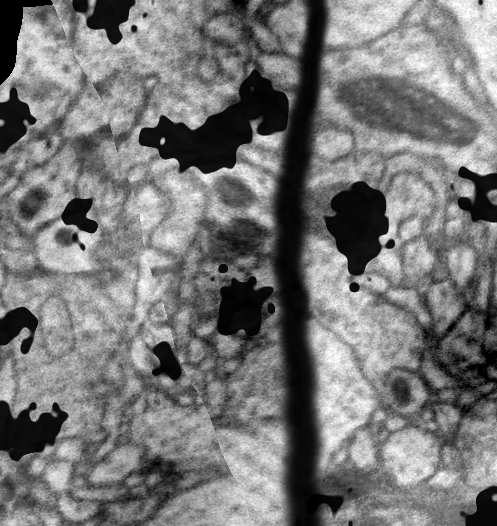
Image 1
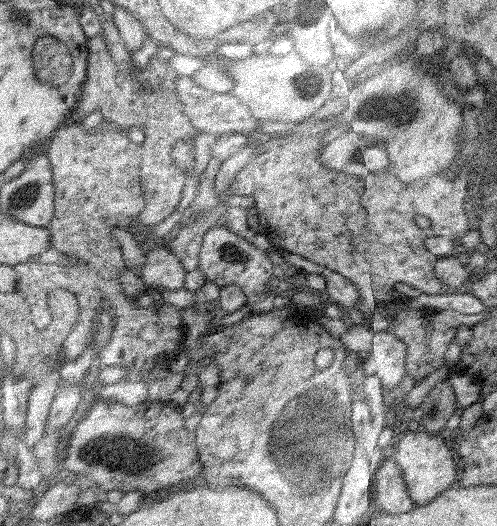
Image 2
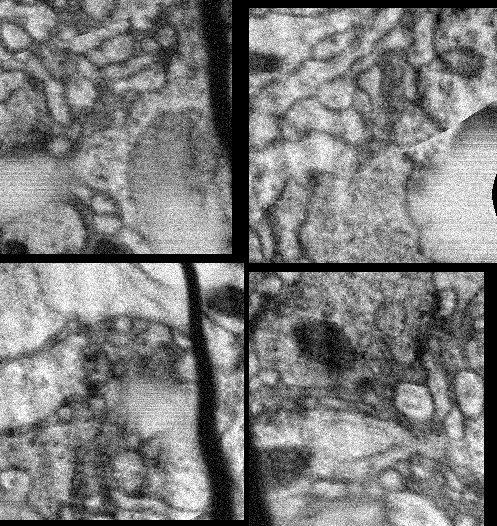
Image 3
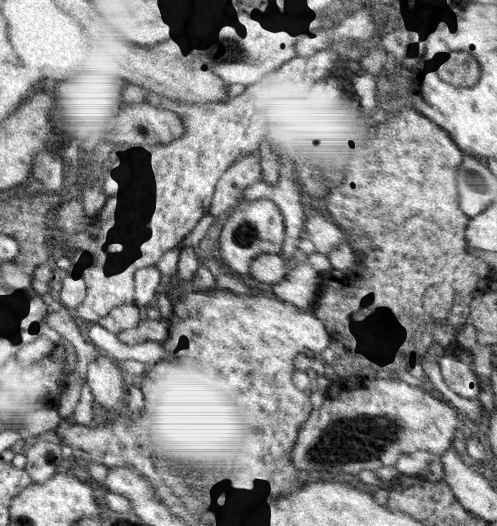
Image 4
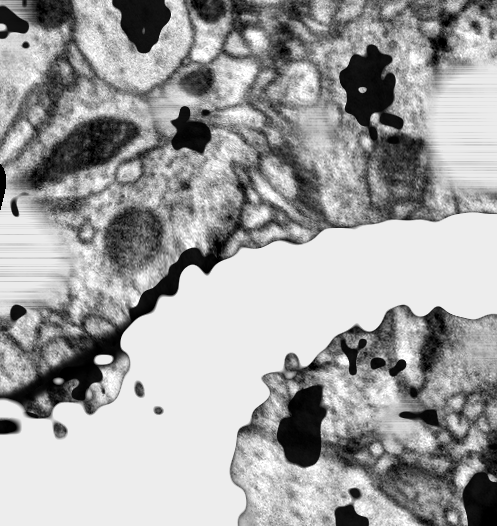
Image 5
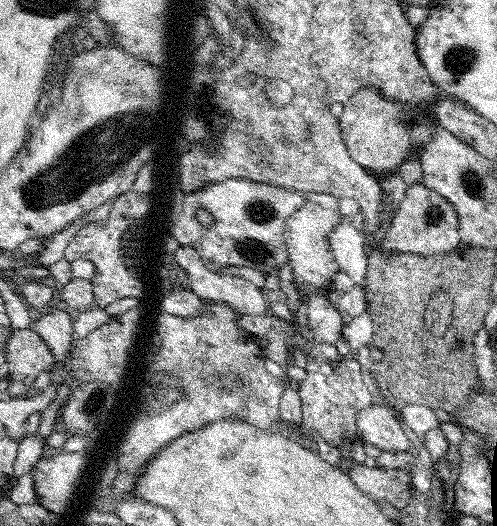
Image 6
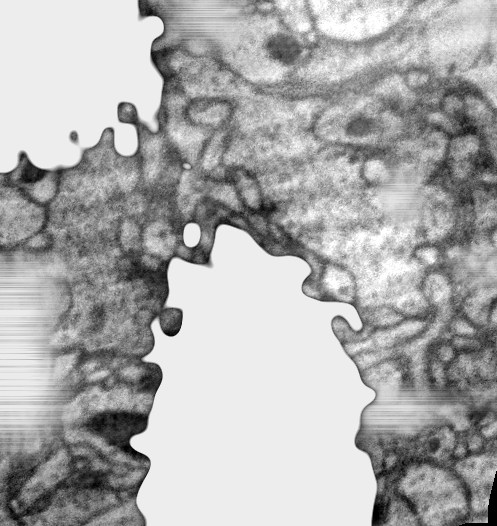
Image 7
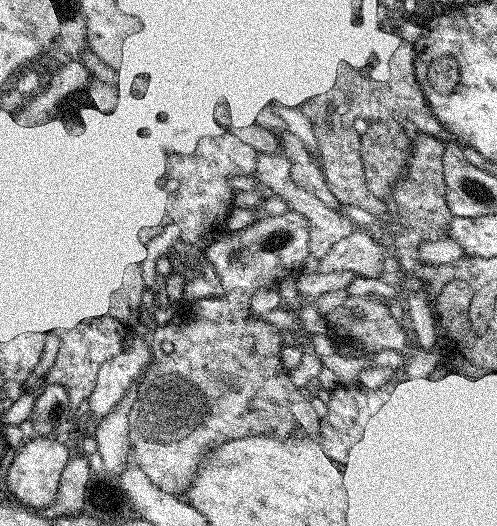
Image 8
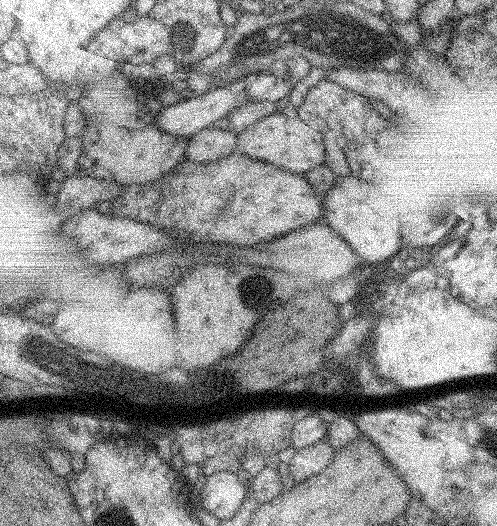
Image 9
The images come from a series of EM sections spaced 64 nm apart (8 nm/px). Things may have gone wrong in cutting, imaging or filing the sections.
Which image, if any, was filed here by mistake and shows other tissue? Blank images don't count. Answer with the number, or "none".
9

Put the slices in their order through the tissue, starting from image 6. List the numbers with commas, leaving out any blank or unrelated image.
6, 1, 5, 8, 2, 7, 4, 3

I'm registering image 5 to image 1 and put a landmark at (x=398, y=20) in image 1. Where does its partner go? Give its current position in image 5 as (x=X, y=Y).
(x=86, y=63)

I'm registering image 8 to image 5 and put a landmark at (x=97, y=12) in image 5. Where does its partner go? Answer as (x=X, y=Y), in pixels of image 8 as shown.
(x=104, y=6)

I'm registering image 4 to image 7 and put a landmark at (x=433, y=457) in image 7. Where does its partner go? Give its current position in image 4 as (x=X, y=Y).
(x=48, y=466)

